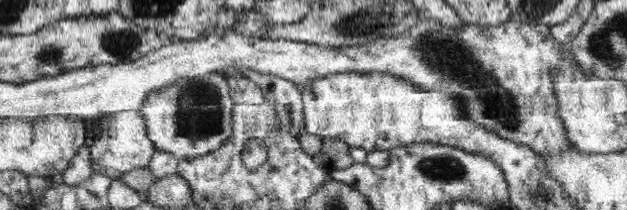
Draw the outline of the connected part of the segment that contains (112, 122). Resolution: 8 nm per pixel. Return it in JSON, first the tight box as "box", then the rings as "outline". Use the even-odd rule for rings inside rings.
{"box":[89,110,156,179],"outline":[[[138,110],[103,114],[97,118],[101,135],[93,145],[89,145],[90,166],[95,173],[114,179],[129,171],[148,167],[156,149],[147,136],[146,123]]]}

